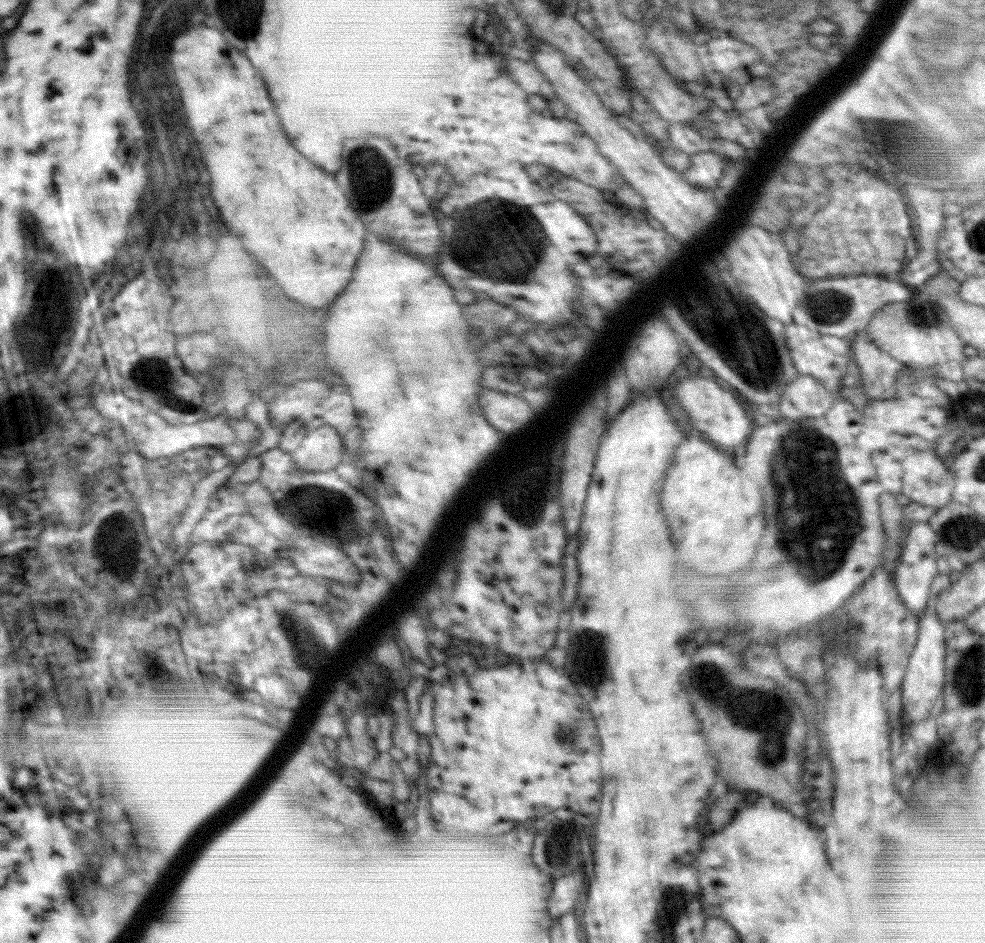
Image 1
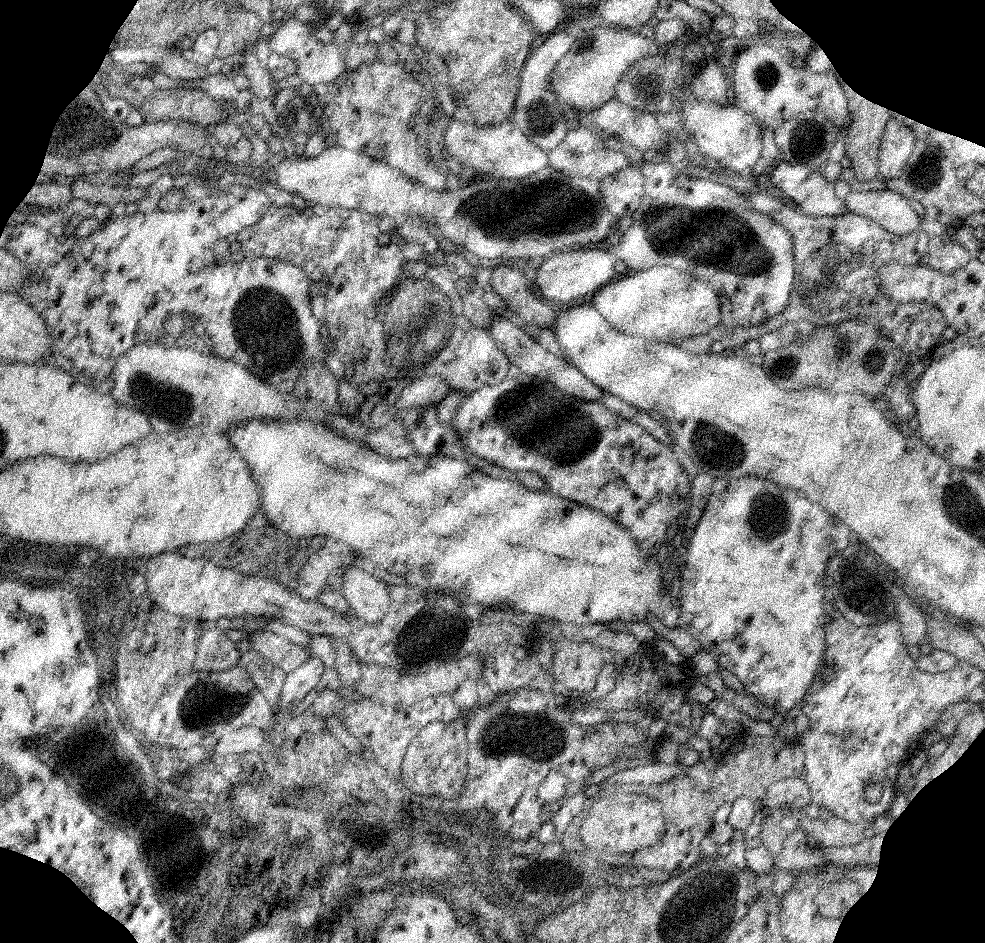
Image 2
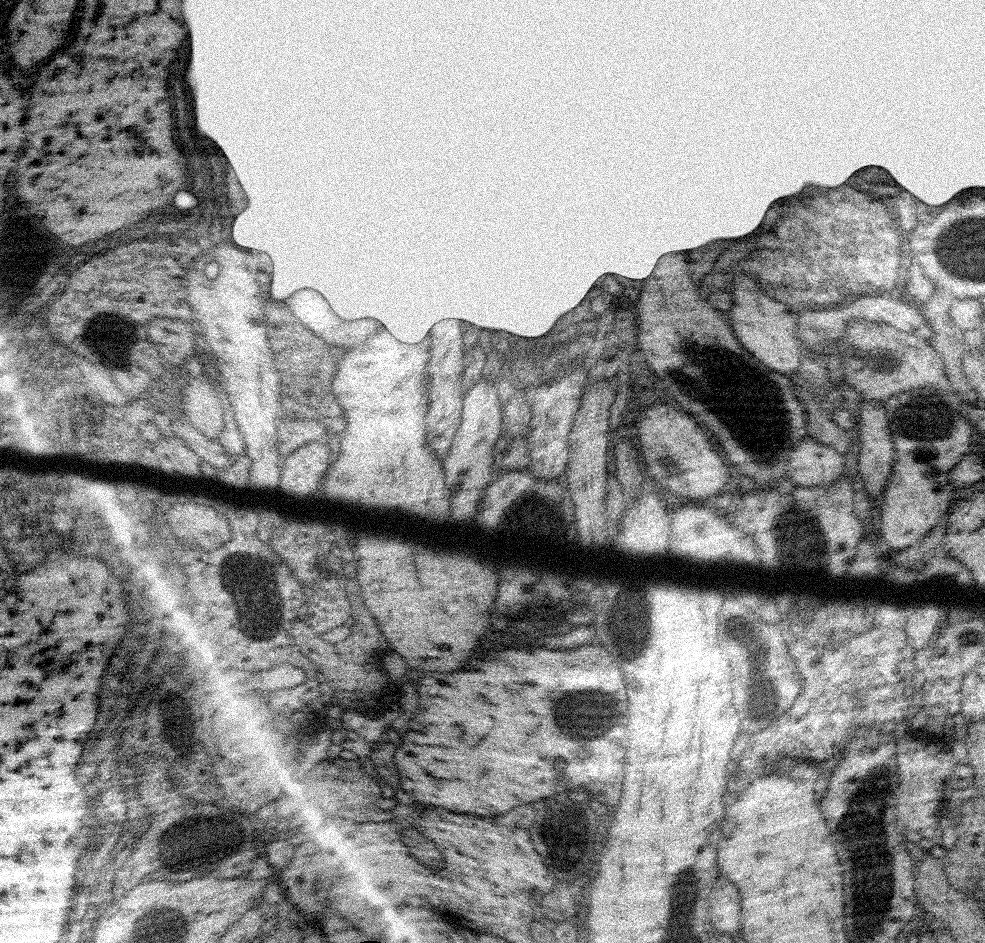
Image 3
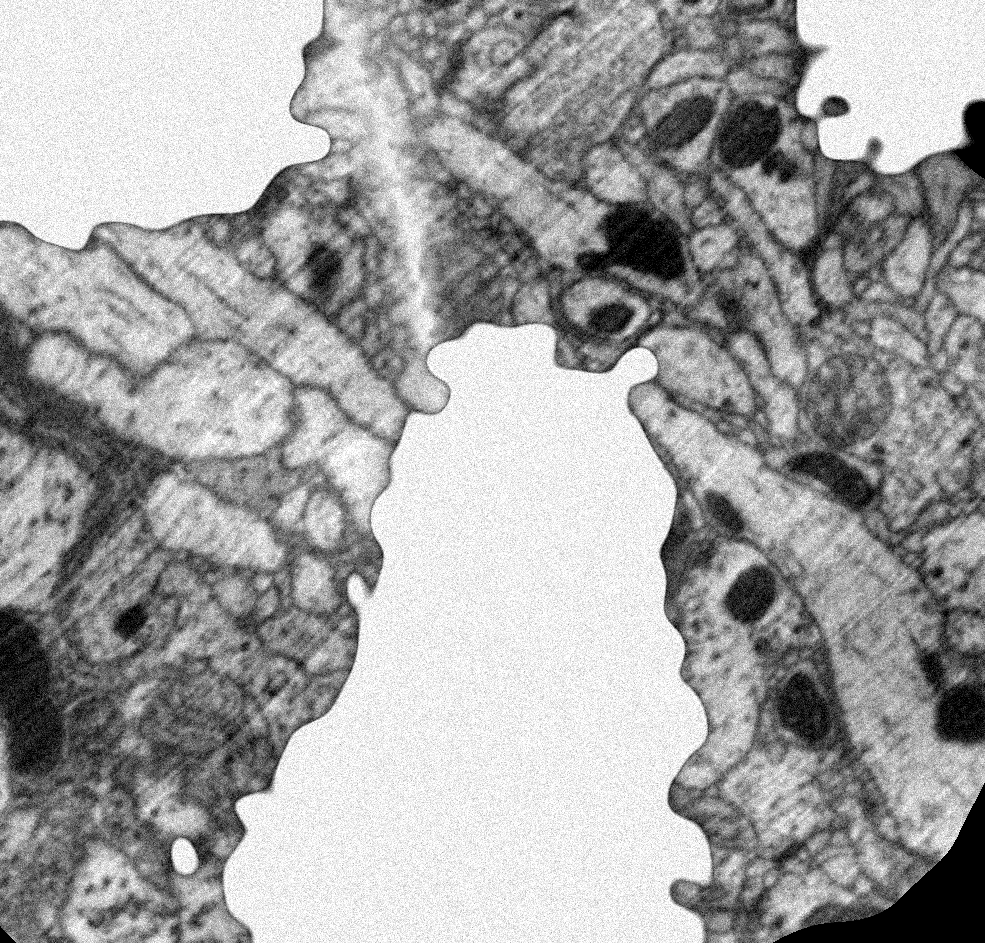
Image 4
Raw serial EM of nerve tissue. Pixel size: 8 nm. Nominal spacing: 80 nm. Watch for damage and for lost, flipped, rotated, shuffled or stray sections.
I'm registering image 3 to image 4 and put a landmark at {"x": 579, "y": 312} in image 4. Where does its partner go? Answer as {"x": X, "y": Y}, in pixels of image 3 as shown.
{"x": 637, "y": 426}

